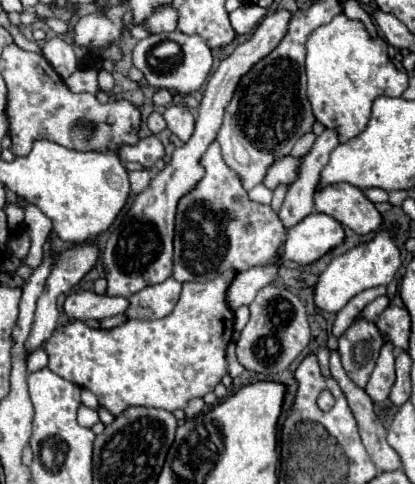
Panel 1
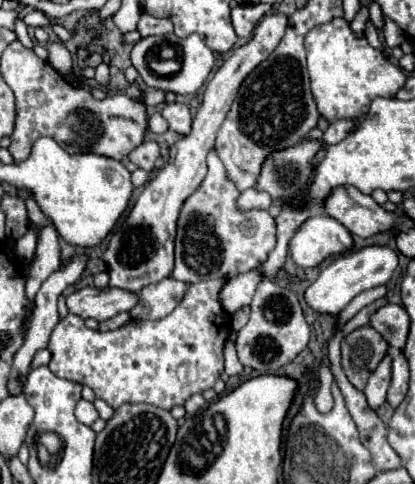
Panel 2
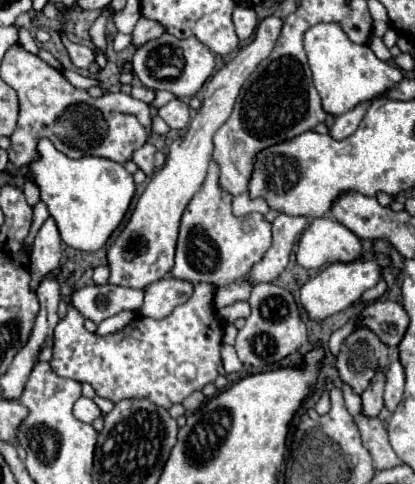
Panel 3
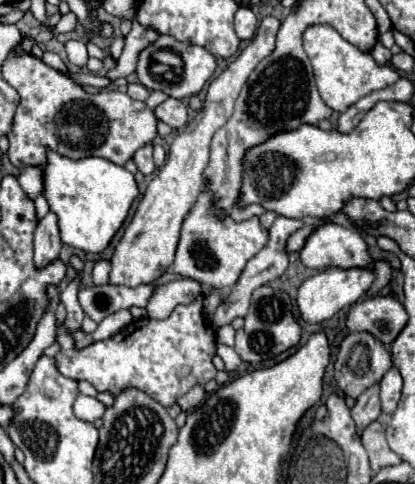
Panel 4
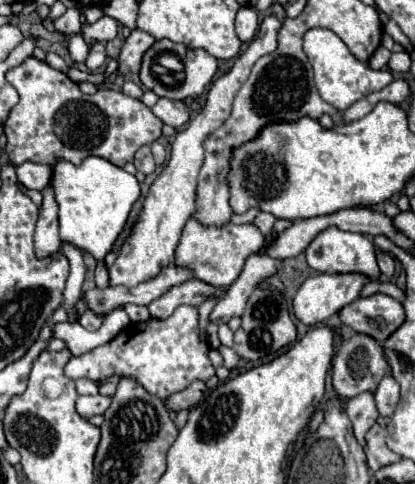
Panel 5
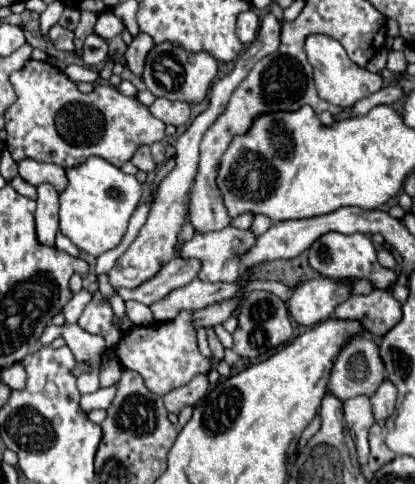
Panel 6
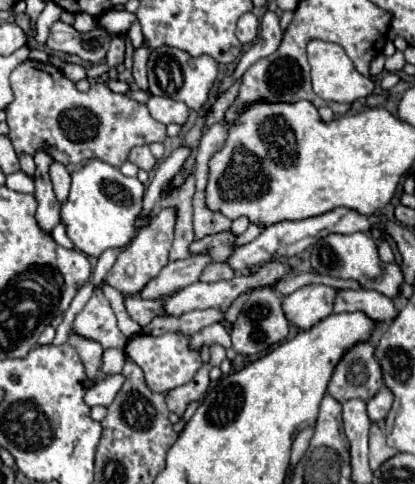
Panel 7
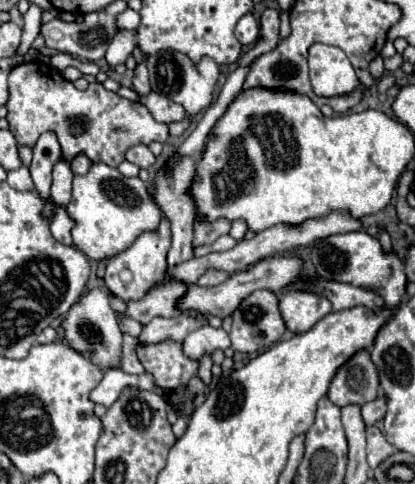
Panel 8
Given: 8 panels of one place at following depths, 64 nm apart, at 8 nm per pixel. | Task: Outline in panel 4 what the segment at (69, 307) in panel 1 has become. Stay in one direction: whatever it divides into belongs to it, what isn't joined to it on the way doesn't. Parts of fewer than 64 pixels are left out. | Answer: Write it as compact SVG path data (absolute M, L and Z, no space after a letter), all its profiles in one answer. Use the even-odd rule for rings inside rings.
M164 272L164 276L160 276L156 282L152 284L140 284L136 288L128 288L128 286L92 286L92 288L84 288L78 292L78 300L82 310L96 322L102 322L106 316L110 316L112 312L118 312L122 308L132 308L132 306L146 306L154 288L160 284L168 284L172 280L178 280L182 276L174 274L174 272Z

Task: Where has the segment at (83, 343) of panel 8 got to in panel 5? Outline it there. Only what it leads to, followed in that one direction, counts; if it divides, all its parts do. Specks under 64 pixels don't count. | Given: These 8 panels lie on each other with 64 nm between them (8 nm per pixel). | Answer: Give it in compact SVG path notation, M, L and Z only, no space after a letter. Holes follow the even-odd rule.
M86 310L82 316L80 316L80 324L86 328L86 330L98 330L102 324L104 324L104 318L106 314L96 314L92 310Z

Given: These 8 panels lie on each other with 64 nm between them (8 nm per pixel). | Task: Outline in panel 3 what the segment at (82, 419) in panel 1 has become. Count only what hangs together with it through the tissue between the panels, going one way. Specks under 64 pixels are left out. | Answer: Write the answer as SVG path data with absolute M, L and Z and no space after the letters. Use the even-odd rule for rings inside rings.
M80 396L74 404L74 416L82 422L94 422L96 418L102 416L102 412L100 412L100 408L96 406L96 402L92 398Z

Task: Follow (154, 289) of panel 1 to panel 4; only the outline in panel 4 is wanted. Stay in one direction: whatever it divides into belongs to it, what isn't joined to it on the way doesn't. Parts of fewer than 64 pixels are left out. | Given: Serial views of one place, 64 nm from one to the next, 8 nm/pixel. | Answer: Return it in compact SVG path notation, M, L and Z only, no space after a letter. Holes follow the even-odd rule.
M180 278L164 286L158 286L146 306L148 318L164 320L172 314L176 306L192 304L202 294L204 294L204 286L192 278Z

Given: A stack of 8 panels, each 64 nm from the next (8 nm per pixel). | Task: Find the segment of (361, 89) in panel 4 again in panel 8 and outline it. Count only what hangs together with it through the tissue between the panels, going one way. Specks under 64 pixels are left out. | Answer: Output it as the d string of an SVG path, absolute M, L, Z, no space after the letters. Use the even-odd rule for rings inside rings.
M314 44L310 48L308 66L316 96L348 94L360 86L350 60L336 46Z

